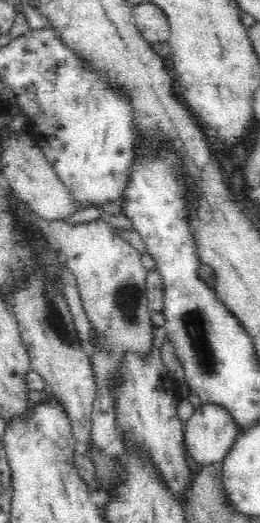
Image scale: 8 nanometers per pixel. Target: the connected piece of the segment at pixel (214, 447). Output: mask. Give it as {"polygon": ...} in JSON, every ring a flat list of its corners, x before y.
{"polygon":[[202,404,185,423,185,449,198,465,220,465,239,435,234,418,216,404]]}

